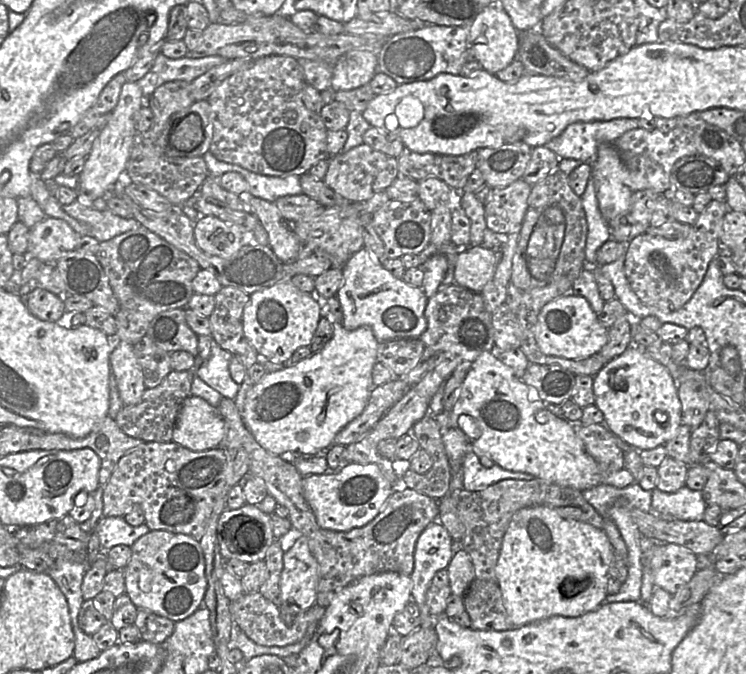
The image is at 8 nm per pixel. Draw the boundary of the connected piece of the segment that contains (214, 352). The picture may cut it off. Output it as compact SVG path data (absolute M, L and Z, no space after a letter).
M212 340L210 356L197 368L195 375L223 397L234 400L240 384L232 379L229 372L232 356L230 352L222 349Z

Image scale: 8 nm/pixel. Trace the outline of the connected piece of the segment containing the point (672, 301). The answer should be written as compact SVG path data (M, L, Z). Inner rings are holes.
M712 200L706 209L698 215L685 239L669 240L659 236L640 234L627 244L624 262L625 276L633 292L644 304L656 307L663 312L672 312L682 308L691 299L703 282L711 261L720 254L722 249L725 249L721 245L720 234L726 212L725 201Z

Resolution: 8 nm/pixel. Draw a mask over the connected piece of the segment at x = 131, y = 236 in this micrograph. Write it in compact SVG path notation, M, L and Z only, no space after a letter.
M144 226L127 231L105 242L100 242L94 254L108 277L110 286L119 303L119 310L114 316L116 336L120 341L131 345L147 334L149 324L154 317L166 310L186 308L194 294L192 282L201 270L198 262L177 249Z

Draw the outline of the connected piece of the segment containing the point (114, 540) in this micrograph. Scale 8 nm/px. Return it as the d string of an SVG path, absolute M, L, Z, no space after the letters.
M102 517L96 526L101 551L107 551L116 545L131 546L139 537L150 529L143 523L129 525L123 517Z

